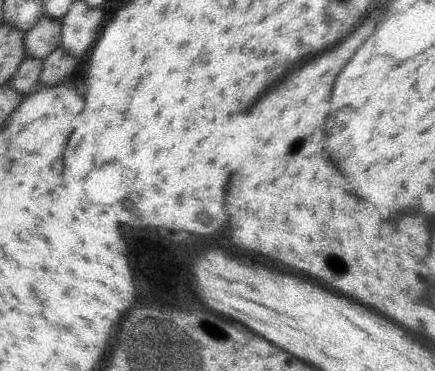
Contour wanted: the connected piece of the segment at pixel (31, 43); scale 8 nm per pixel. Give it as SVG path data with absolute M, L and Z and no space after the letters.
M44 17L24 37L25 57L45 61L56 48L62 47L62 21Z

